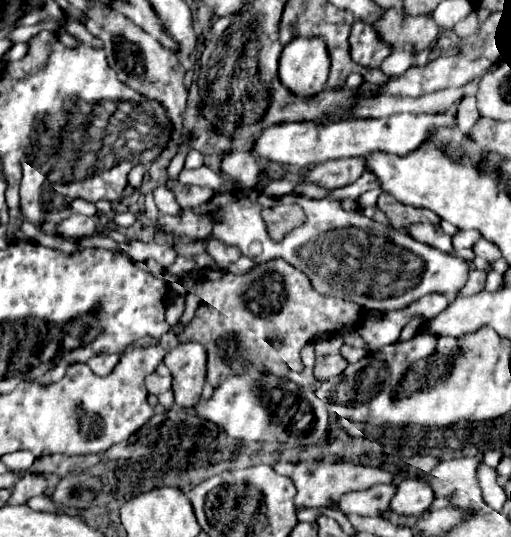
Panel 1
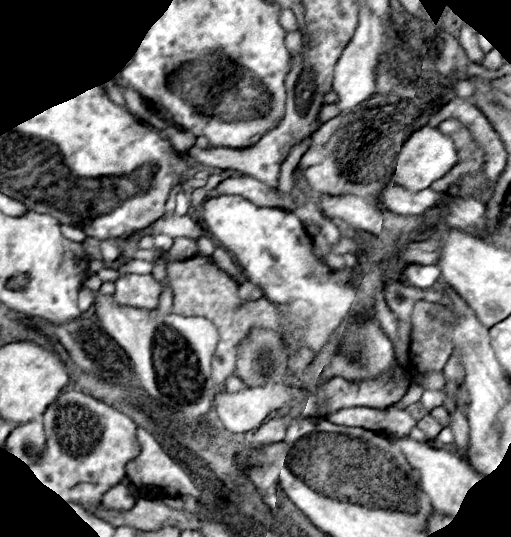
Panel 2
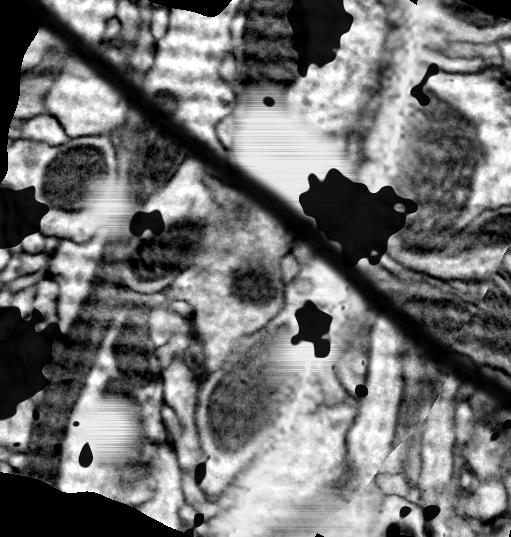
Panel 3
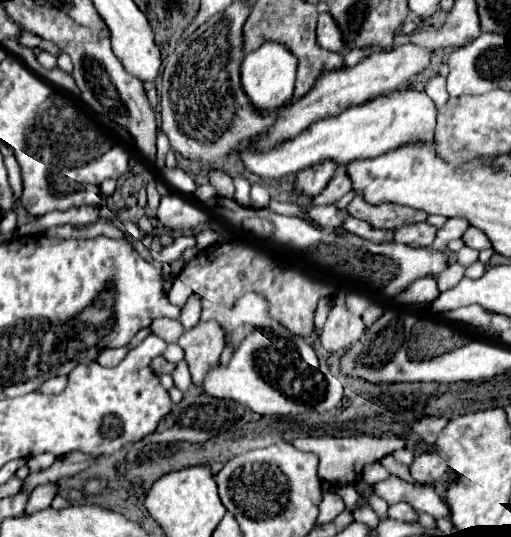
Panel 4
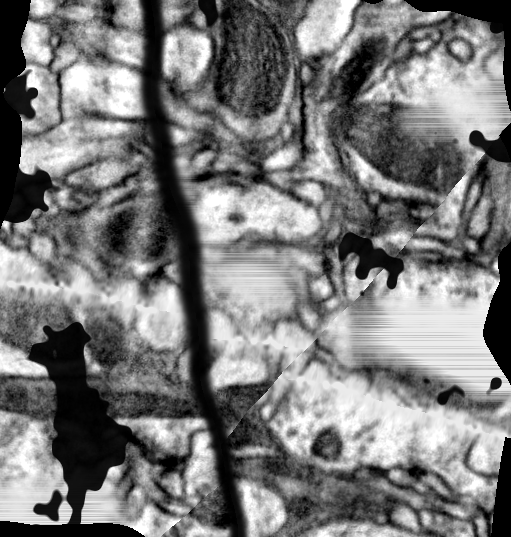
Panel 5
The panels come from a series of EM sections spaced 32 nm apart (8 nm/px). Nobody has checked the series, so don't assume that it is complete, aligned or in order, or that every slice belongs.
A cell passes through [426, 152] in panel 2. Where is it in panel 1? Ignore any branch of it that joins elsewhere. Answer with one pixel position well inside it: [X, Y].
[303, 66]

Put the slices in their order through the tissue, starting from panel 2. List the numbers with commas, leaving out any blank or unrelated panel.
2, 5, 4, 3, 1

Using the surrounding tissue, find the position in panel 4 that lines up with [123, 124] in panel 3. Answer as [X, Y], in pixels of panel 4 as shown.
[200, 468]

